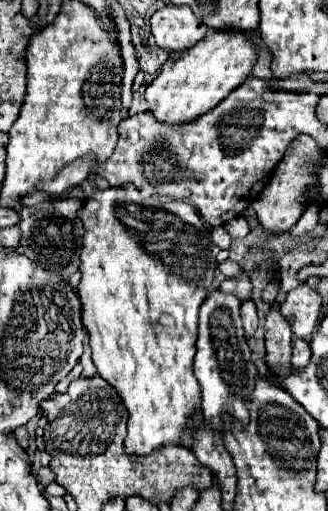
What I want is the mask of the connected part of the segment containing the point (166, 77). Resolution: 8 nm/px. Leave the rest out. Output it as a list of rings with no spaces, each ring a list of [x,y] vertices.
[[[237,28],[209,30],[205,40],[185,52],[173,52],[163,64],[161,74],[147,86],[149,110],[157,120],[167,124],[183,124],[215,108],[233,88],[237,88],[253,70],[257,52],[245,32]]]

